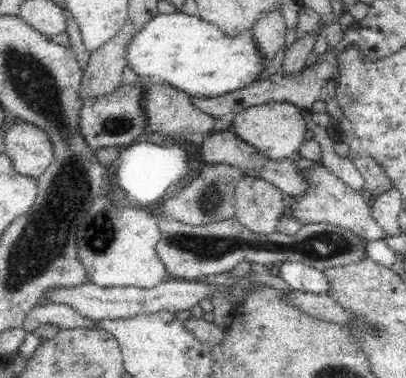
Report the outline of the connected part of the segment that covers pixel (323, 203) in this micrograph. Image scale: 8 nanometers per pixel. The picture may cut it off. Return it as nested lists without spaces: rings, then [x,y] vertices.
[[[319,163],[315,168],[303,171],[302,175],[308,188],[303,195],[295,198],[295,203],[291,207],[291,210],[293,210],[291,215],[301,225],[309,223],[336,225],[371,241],[381,240],[386,236],[381,226],[373,220],[371,209],[365,203],[365,199],[360,192],[349,188],[329,168]]]

